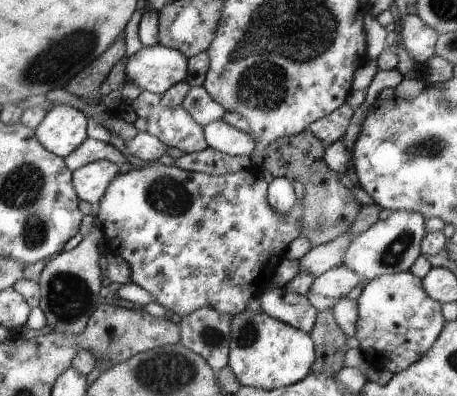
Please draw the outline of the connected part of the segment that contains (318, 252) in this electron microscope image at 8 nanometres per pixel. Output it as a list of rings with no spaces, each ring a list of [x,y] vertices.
[[[345,233],[326,244],[314,246],[306,256],[300,260],[300,272],[310,271],[315,277],[323,275],[326,271],[340,266],[342,251],[348,247],[354,236]]]

